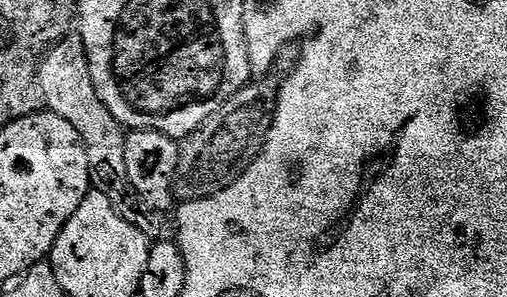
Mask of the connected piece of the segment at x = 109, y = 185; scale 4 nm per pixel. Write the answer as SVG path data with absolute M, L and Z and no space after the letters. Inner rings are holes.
M78 32L60 38L58 44L44 54L43 61L39 64L39 92L42 105L50 113L61 116L61 120L69 120L69 124L77 128L77 136L81 136L83 147L89 156L92 187L109 196L116 212L122 214L127 221L134 222L137 232L141 232L149 240L158 239L162 235L159 233L163 226L154 222L150 213L143 214L145 203L137 197L129 184L129 172L125 172L125 128L97 96L87 49Z

